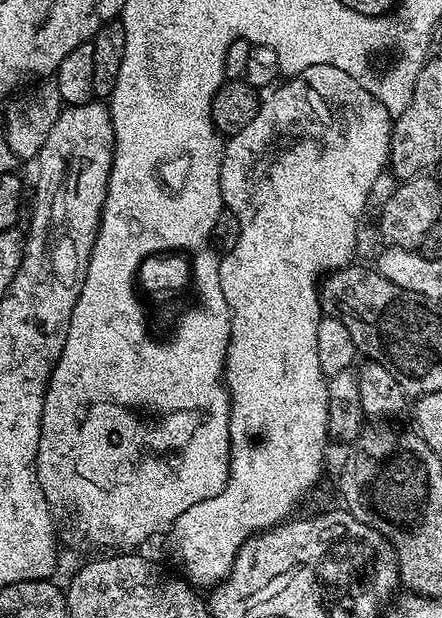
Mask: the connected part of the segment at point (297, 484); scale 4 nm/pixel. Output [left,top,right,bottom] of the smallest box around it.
[167,64,393,589]

